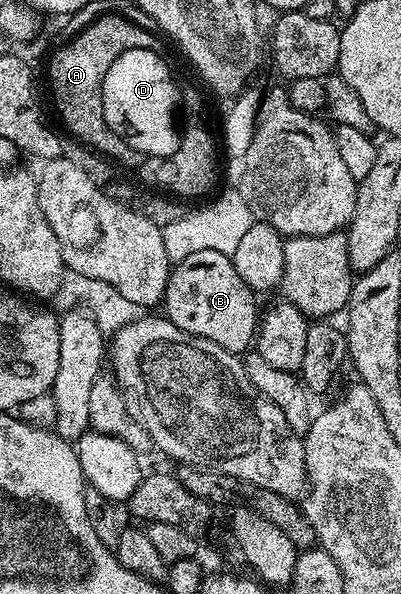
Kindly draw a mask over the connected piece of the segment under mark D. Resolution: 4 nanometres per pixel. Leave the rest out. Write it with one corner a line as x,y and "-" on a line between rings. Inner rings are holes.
131,48
123,52
123,56
119,56
111,68
107,68
107,76
103,80
103,116
107,116
107,124
125,141
130,151
137,153
138,150
141,156
151,158
171,156
181,139
177,122
179,86
176,81
173,83
173,74
160,56
156,50

